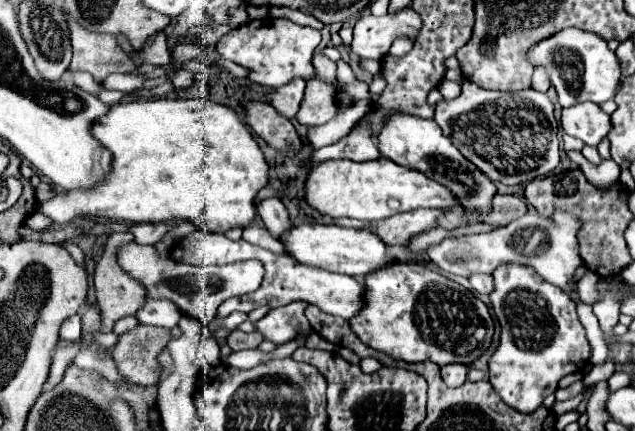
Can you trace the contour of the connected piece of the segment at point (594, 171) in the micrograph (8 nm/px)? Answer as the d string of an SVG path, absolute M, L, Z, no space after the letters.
M572 151L572 153L568 153L570 155L570 159L572 161L576 161L578 163L578 167L582 169L582 173L586 175L586 179L594 185L594 187L598 187L598 189L612 189L616 183L618 183L618 165L610 159L610 161L602 161L600 165L592 165L588 159L584 159L584 155L582 153L576 153L576 151Z

